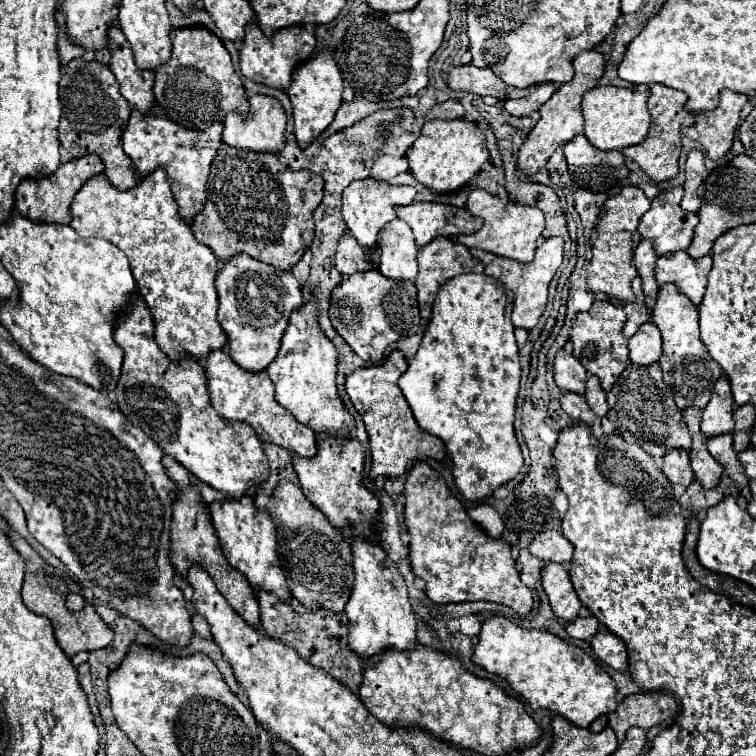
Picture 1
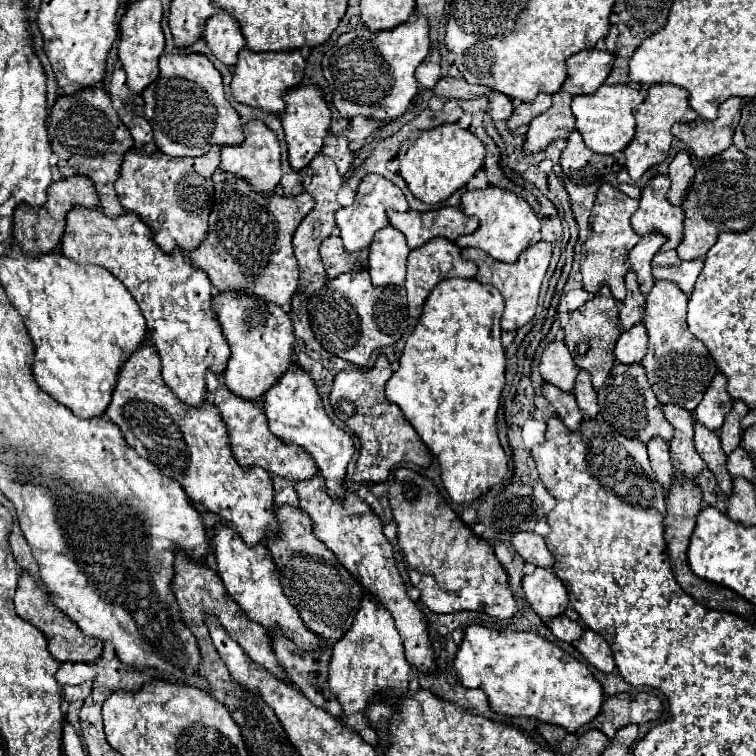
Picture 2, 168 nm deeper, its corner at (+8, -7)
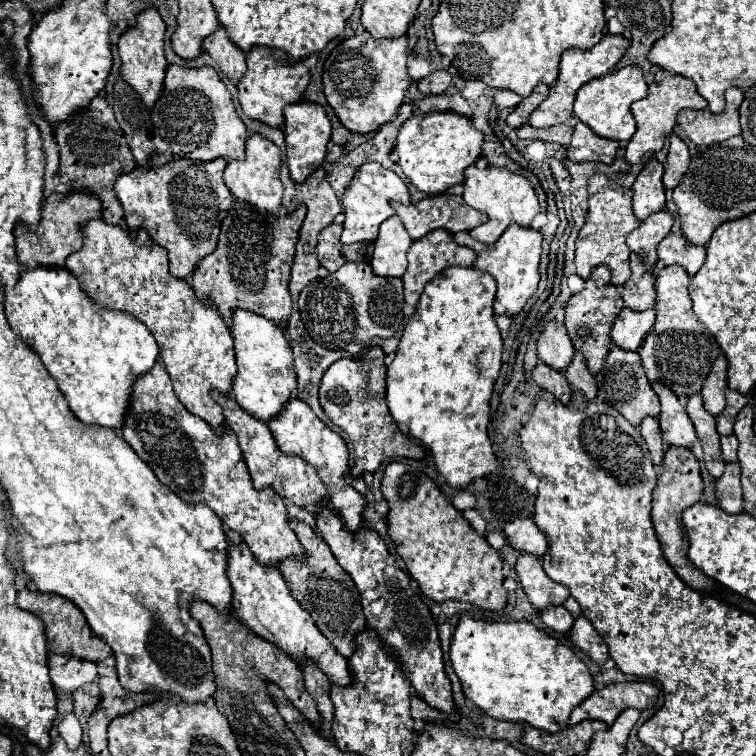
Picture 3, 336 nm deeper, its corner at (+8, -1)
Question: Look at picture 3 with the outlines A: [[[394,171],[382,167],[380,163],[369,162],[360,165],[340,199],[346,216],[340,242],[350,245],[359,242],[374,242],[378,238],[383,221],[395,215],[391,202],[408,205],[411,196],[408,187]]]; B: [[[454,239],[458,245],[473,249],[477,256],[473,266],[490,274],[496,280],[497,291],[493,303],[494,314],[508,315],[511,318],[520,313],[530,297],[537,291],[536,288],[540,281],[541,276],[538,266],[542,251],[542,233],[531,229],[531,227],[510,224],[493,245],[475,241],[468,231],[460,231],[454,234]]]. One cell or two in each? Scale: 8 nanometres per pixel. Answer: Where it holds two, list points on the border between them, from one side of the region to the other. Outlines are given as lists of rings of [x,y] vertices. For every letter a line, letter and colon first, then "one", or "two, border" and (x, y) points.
A: one
B: one

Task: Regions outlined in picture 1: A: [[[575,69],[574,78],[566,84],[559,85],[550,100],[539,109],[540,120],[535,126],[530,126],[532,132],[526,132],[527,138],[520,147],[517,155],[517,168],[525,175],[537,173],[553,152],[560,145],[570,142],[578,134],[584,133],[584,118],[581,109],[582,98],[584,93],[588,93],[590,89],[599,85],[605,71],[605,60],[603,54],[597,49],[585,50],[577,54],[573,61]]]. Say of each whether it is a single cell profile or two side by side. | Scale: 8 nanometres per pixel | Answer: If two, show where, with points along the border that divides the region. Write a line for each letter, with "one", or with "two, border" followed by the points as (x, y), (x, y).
A: one

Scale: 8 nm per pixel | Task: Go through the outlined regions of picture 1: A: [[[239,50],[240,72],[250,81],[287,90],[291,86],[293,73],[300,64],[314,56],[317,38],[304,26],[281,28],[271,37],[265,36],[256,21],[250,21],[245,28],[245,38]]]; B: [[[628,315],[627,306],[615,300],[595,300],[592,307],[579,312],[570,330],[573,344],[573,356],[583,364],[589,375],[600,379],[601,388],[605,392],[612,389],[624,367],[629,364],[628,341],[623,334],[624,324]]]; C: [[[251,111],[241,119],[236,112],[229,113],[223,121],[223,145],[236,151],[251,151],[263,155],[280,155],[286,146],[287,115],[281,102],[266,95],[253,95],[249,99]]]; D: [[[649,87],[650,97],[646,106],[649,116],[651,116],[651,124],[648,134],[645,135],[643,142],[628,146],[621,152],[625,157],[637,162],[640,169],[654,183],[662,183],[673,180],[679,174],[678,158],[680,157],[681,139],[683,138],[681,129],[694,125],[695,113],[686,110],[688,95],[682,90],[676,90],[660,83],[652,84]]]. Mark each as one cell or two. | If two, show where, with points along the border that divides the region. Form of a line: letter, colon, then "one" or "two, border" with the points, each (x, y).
A: one
B: one
C: one
D: one

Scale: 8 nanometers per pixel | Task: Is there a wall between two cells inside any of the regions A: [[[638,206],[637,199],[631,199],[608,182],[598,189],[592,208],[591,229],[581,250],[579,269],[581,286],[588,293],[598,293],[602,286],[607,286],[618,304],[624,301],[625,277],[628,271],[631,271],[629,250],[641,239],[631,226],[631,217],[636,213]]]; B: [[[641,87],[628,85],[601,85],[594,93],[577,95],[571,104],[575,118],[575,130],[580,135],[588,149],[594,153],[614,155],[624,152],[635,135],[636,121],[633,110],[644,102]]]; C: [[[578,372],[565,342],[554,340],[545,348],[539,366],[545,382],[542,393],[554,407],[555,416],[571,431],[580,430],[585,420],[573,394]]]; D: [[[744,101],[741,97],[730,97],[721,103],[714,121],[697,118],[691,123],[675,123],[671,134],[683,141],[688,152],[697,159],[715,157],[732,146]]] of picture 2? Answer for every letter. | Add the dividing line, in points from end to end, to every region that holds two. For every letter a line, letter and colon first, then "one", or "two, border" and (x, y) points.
A: one
B: one
C: two, border (545, 383), (550, 382), (562, 390), (572, 392)
D: one

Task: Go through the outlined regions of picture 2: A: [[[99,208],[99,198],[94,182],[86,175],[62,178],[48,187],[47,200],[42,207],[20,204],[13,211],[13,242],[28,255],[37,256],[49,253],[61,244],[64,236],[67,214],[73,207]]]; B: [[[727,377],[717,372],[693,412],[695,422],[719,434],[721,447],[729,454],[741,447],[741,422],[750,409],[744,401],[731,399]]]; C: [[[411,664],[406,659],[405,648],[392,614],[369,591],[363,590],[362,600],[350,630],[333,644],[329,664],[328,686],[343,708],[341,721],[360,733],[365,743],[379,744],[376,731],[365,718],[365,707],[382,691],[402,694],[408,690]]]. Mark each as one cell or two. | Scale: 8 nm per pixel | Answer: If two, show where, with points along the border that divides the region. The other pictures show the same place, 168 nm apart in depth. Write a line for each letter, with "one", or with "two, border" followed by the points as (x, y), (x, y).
A: one
B: two, border (733, 400), (731, 408), (723, 418), (719, 433)
C: one

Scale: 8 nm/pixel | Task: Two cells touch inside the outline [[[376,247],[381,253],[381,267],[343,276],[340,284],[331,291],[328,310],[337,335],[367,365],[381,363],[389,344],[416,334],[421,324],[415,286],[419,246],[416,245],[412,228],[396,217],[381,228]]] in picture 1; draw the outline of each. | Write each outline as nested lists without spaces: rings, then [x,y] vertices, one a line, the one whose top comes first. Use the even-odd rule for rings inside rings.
[[[396,217],[384,224],[378,233],[376,247],[381,253],[381,267],[377,269],[381,275],[392,280],[416,280],[419,246],[407,222]]]
[[[378,270],[343,276],[331,291],[329,309],[328,316],[337,335],[367,365],[381,363],[389,344],[416,334],[421,324],[415,281],[392,280]]]

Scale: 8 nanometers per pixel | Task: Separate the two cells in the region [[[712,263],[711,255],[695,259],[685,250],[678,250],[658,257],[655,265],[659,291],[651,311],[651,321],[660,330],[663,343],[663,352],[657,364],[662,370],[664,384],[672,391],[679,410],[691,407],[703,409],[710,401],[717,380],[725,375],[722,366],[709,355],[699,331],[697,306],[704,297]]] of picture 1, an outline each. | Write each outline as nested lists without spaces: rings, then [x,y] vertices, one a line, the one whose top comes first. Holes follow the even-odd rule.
[[[678,250],[657,258],[655,278],[659,286],[675,284],[697,307],[704,297],[712,263],[711,255],[695,259]]]
[[[663,284],[659,286],[651,321],[654,321],[662,336],[663,352],[657,364],[662,370],[664,384],[672,391],[674,403],[679,410],[691,407],[703,409],[710,401],[717,380],[725,373],[702,342],[698,308],[675,284]]]

